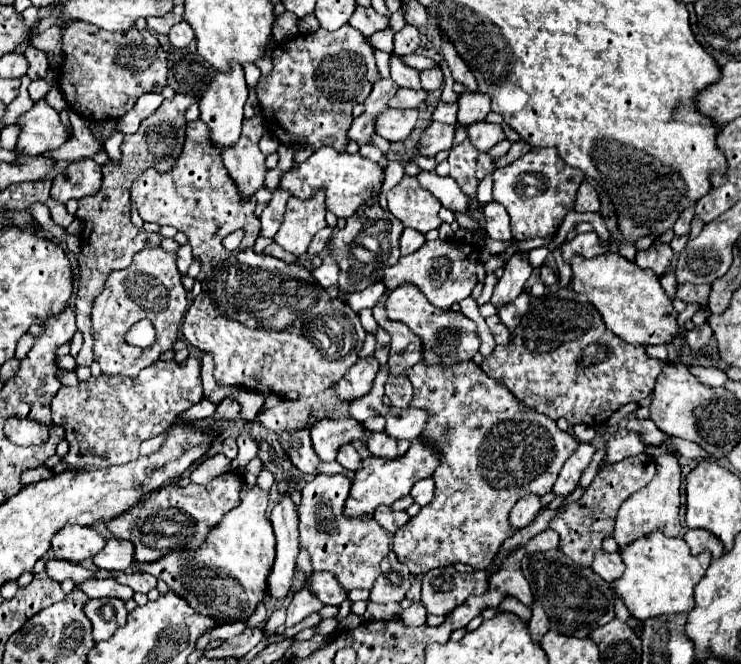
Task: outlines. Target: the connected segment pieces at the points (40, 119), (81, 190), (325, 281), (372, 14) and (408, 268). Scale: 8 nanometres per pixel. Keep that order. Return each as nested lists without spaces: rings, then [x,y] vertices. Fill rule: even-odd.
[[[43,99],[37,101],[33,109],[29,109],[23,117],[19,117],[17,123],[21,125],[21,133],[15,151],[29,157],[57,149],[71,137],[71,133],[59,119],[59,113]]]
[[[81,159],[69,163],[53,179],[51,199],[65,203],[69,199],[81,199],[95,193],[101,187],[101,167],[93,159]]]
[[[327,255],[327,257],[323,259],[323,265],[313,271],[313,277],[315,277],[317,283],[321,283],[323,287],[335,285],[337,279],[339,279],[339,265],[337,265],[337,261],[335,261],[331,255]]]
[[[357,7],[353,17],[349,19],[349,25],[355,27],[357,31],[361,31],[365,37],[369,37],[375,31],[383,29],[385,25],[389,25],[389,19],[379,15],[373,7]]]
[[[427,241],[423,247],[419,247],[415,253],[405,255],[397,261],[397,265],[389,267],[389,271],[385,271],[385,287],[387,289],[397,289],[403,283],[413,283],[417,285],[425,297],[441,309],[449,309],[453,303],[459,303],[461,299],[469,297],[471,291],[477,285],[477,267],[479,267],[479,257],[475,259],[475,251],[479,251],[477,247],[467,247],[465,243],[457,243],[457,241]],[[467,251],[471,251],[471,259],[473,263],[467,263]]]

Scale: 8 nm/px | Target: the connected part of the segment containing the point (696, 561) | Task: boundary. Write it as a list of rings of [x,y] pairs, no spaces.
[[[653,533],[625,547],[625,551],[621,551],[621,557],[627,569],[625,569],[625,575],[621,575],[617,583],[613,583],[613,587],[623,597],[633,617],[649,619],[649,617],[673,615],[673,613],[689,615],[695,609],[693,589],[703,579],[711,563],[709,551],[703,551],[701,555],[691,555],[683,537],[669,539],[661,533]]]

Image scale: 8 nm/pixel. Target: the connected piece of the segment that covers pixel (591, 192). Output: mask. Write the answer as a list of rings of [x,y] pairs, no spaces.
[[[589,181],[581,183],[581,187],[579,187],[579,191],[577,191],[575,211],[579,211],[579,213],[599,211],[599,197],[597,197],[597,191],[593,189],[593,185],[591,185]]]

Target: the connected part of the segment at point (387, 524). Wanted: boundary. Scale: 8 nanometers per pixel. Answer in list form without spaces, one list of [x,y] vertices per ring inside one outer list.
[[[377,507],[373,513],[373,519],[389,533],[395,533],[401,525],[407,523],[409,515],[405,511],[393,511],[391,507]]]

